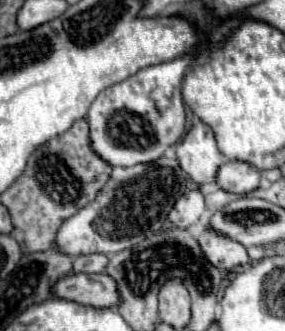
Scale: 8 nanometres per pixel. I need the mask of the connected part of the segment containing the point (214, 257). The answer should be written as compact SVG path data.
M206 229L198 237L198 243L200 243L200 249L202 249L204 257L214 267L218 267L222 271L228 271L228 269L234 269L238 265L248 263L248 253L246 253L244 245L240 245L240 243L236 243L232 239L226 239L226 237L218 235L212 229Z

